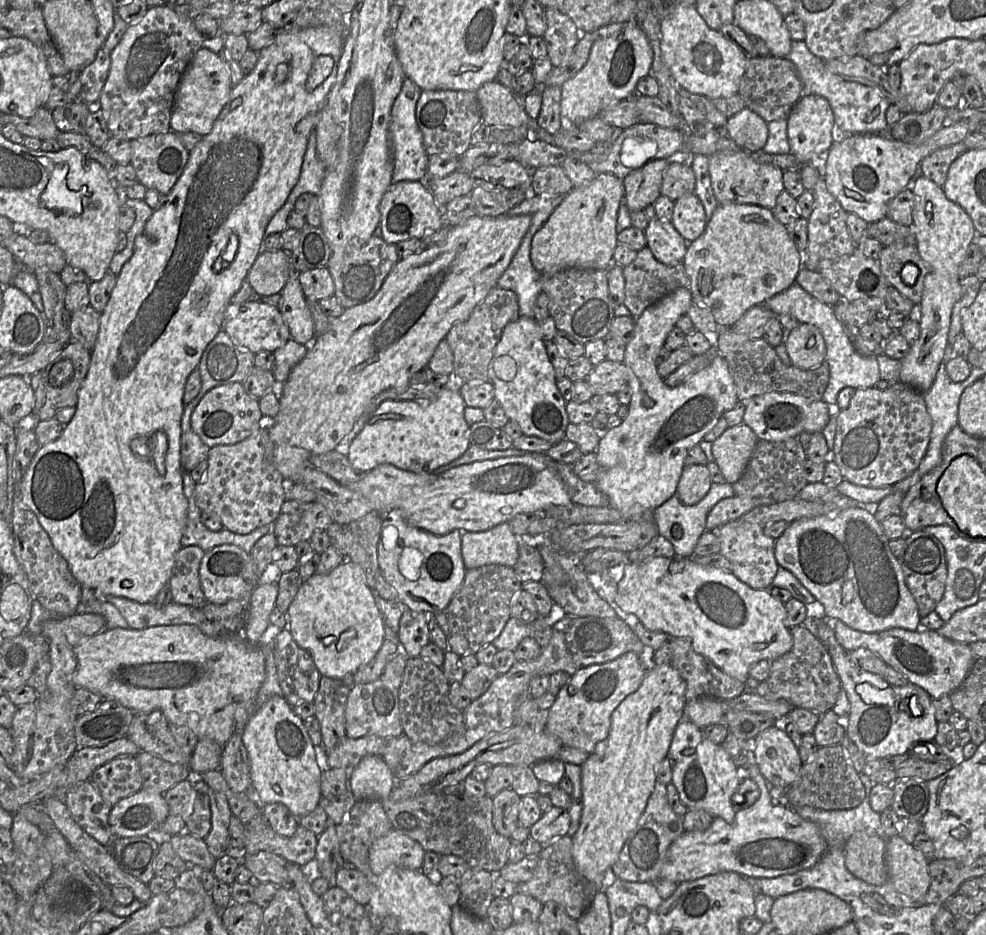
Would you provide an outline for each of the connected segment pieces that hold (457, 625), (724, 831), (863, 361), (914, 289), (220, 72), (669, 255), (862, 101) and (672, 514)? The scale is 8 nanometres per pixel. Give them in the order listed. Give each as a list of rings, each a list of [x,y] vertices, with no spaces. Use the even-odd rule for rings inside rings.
[[[490,564],[466,570],[464,581],[449,605],[435,615],[447,638],[448,649],[457,655],[475,655],[492,643],[511,617],[513,597],[521,590],[522,582],[514,568]]]
[[[748,751],[748,761],[749,761],[749,768],[747,768],[746,770],[746,776],[750,777],[759,787],[760,797],[758,798],[758,800],[753,805],[747,808],[742,808],[742,809],[737,810],[735,814],[735,818],[733,822],[731,823],[728,823],[721,817],[714,817],[711,826],[704,831],[692,831],[692,832],[684,831],[671,844],[671,846],[668,849],[665,863],[660,872],[660,878],[659,878],[660,880],[668,880],[668,881],[672,881],[672,882],[676,882],[680,884],[685,881],[697,880],[699,878],[703,878],[708,875],[717,874],[719,872],[736,872],[746,877],[747,879],[775,878],[781,875],[794,874],[802,870],[810,869],[813,866],[815,866],[816,863],[820,860],[820,858],[822,857],[822,855],[824,854],[827,848],[827,843],[819,827],[815,823],[799,816],[796,813],[796,811],[790,806],[774,805],[772,802],[771,795],[770,795],[771,784],[765,779],[765,777],[761,773],[756,763],[754,752]]]
[[[794,282],[787,290],[767,299],[763,304],[775,315],[790,314],[799,323],[808,323],[817,327],[825,341],[825,362],[829,365],[829,382],[822,396],[822,400],[829,405],[830,419],[822,433],[828,449],[832,453],[836,435],[836,415],[839,412],[837,397],[845,387],[854,389],[874,387],[880,380],[879,367],[876,356],[861,355],[853,345],[847,328],[834,315],[833,306],[821,302],[806,292],[799,284]]]
[[[897,241],[894,244],[884,246],[879,254],[878,263],[889,285],[895,287],[915,305],[919,305],[922,299],[927,266],[920,257],[916,244]],[[907,263],[914,263],[919,268],[919,278],[913,286],[906,285],[901,278],[901,270]]]
[[[201,47],[183,72],[174,95],[170,127],[175,133],[209,134],[232,90],[229,71],[219,55]]]
[[[658,217],[651,219],[644,230],[647,247],[654,257],[668,266],[683,263],[688,244],[675,229],[671,221],[661,220]]]
[[[792,40],[790,52],[784,58],[790,60],[796,67],[802,84],[800,98],[808,95],[818,95],[825,98],[832,108],[836,126],[846,134],[846,137],[855,134],[890,136],[886,112],[891,102],[879,89],[845,80],[832,73],[826,68],[824,60],[809,51],[804,40]]]
[[[712,482],[707,495],[700,502],[692,506],[684,505],[679,500],[677,494],[674,494],[670,499],[653,511],[658,533],[673,545],[677,557],[691,557],[698,539],[706,531],[705,523],[709,511],[720,500],[733,497],[734,495],[732,484],[728,482]]]

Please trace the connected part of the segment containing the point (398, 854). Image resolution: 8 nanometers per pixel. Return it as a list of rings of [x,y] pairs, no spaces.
[[[392,829],[370,847],[369,866],[373,879],[391,865],[420,870],[425,853],[426,851],[417,841]]]

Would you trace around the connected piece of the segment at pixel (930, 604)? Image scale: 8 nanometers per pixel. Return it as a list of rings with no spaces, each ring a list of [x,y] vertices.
[[[914,531],[905,535],[904,538],[905,546],[898,561],[903,570],[906,585],[918,605],[922,618],[935,611],[943,597],[947,579],[946,553],[942,543],[929,532]]]

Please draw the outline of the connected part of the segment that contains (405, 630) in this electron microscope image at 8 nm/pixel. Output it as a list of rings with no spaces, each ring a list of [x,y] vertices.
[[[404,607],[400,618],[399,644],[410,658],[419,657],[422,648],[430,642],[429,627],[424,613]]]

